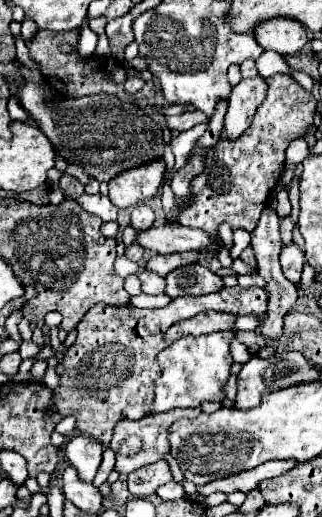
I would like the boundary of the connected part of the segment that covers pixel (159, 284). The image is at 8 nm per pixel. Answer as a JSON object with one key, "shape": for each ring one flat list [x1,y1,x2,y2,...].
{"shape":[[142,270,140,274,138,274,138,278,140,278,140,284,142,284,142,292,144,294,152,294,152,296,156,296,156,294,164,294,164,278,162,276,158,276,158,274,154,274,154,272,148,272,148,270]]}

